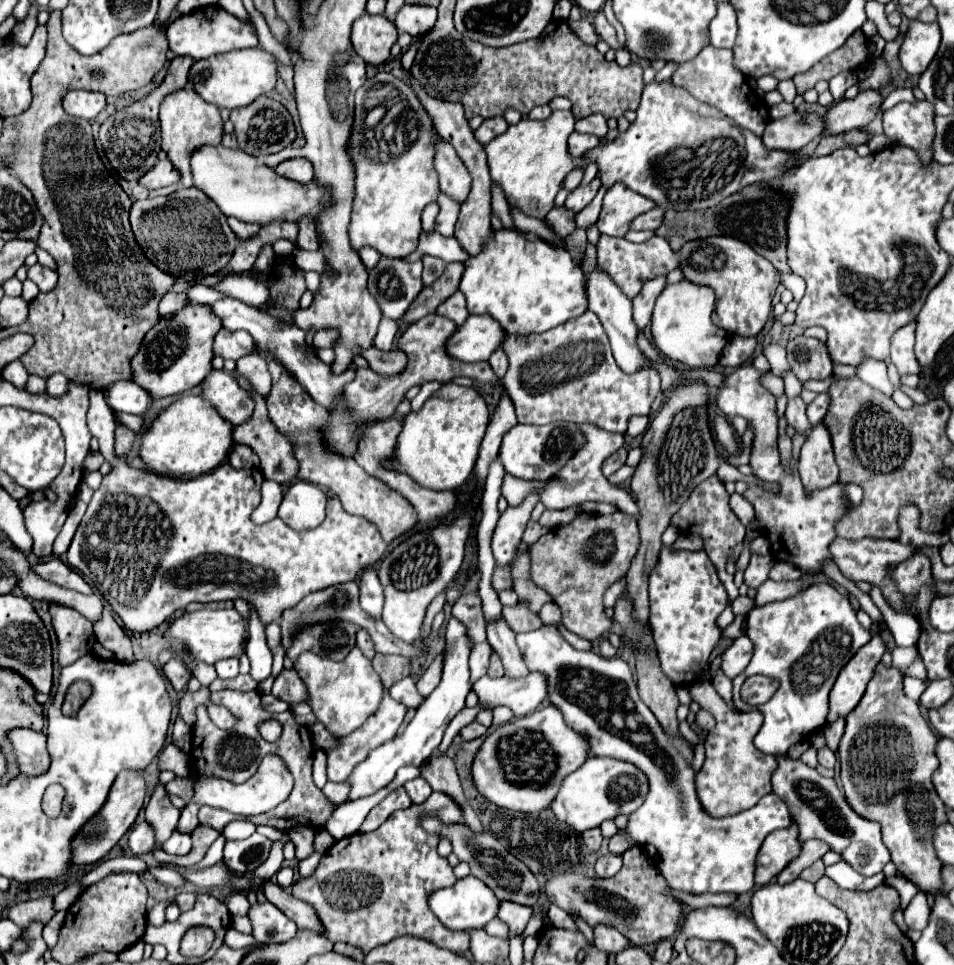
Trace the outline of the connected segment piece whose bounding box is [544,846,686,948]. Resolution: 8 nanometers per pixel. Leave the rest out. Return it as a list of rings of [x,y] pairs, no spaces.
[[[632,846],[624,852],[624,866],[612,878],[588,878],[578,872],[556,872],[556,876],[550,876],[544,886],[544,894],[550,904],[578,916],[590,928],[596,928],[598,924],[616,928],[642,948],[676,936],[680,928],[686,908],[670,894],[670,890],[670,884],[660,876],[660,872],[656,872],[656,866],[648,860],[648,852],[640,846]]]

